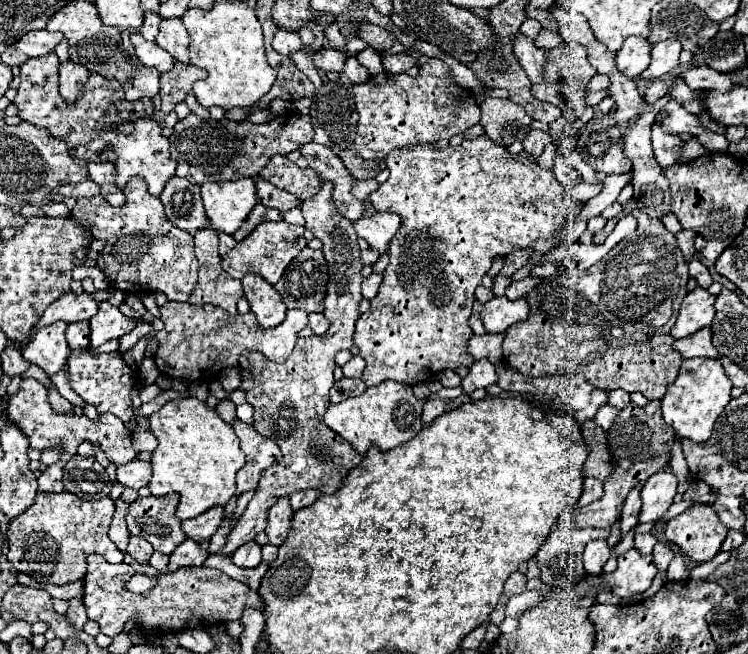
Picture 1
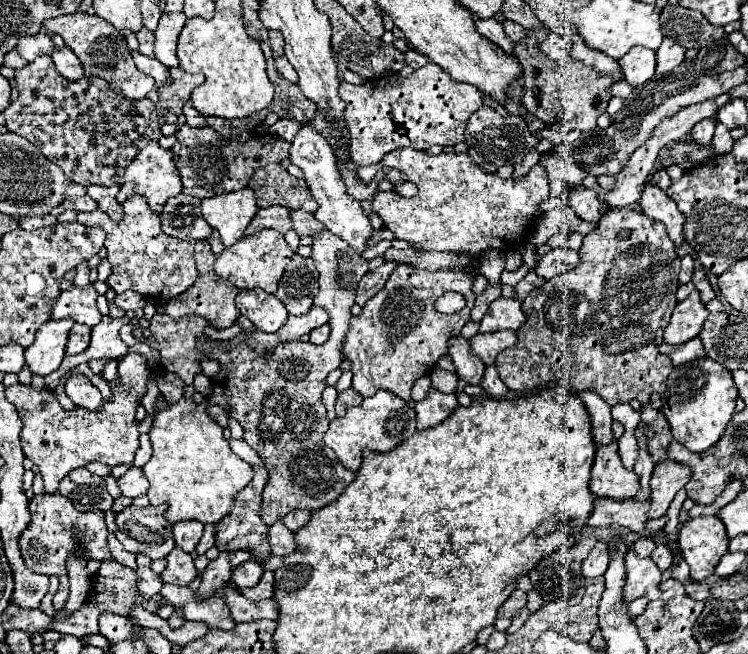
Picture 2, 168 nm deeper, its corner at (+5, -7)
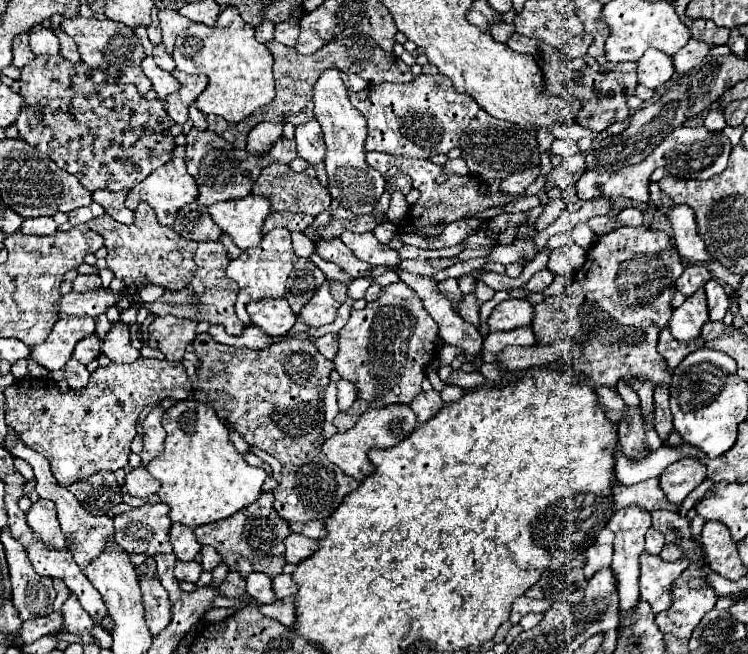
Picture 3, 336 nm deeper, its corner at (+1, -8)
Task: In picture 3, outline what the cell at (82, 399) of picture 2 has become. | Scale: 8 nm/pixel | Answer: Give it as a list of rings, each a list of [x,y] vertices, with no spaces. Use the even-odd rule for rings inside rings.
[[[74,358],[70,362],[66,362],[64,366],[64,374],[66,374],[66,380],[68,380],[68,386],[74,388],[74,390],[80,390],[88,384],[88,378],[90,378],[90,372],[86,370],[84,364],[76,362]]]

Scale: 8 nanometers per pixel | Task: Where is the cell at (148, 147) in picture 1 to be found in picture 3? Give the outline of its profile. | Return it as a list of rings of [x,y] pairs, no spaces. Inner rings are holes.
[[[178,146],[174,150],[174,158],[160,166],[156,172],[152,172],[146,180],[142,180],[140,184],[136,184],[130,192],[128,192],[128,198],[126,198],[126,206],[130,210],[134,210],[138,206],[138,202],[148,202],[154,210],[156,210],[156,218],[162,226],[172,226],[174,224],[174,214],[194,202],[198,198],[198,188],[196,188],[196,182],[194,178],[186,172],[186,162],[184,162],[184,146]]]

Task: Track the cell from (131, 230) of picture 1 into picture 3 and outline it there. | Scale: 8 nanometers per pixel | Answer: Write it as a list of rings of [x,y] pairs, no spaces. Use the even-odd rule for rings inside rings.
[[[146,202],[138,204],[138,208],[134,210],[134,224],[130,226],[112,220],[108,214],[90,220],[88,226],[104,238],[104,248],[108,250],[108,270],[112,270],[116,278],[124,280],[126,286],[134,284],[136,278],[146,276],[150,284],[164,286],[166,290],[182,290],[196,274],[196,244],[178,236],[172,228],[158,224],[152,206],[148,206]]]

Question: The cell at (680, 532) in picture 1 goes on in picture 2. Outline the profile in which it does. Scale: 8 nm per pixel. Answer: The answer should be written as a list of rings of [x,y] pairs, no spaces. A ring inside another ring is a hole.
[[[702,515],[680,527],[678,543],[690,565],[690,577],[702,581],[714,573],[716,563],[728,551],[728,533],[718,517]]]

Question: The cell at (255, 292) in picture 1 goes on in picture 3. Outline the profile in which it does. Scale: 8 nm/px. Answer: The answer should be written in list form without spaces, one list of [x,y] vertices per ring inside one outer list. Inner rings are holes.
[[[258,300],[246,306],[252,324],[262,328],[270,336],[284,336],[296,322],[296,314],[290,310],[288,300]]]

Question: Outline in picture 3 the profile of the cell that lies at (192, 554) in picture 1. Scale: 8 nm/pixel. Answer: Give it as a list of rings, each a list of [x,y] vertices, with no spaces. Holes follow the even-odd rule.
[[[194,560],[190,562],[176,562],[176,568],[174,568],[174,574],[176,574],[176,580],[186,580],[186,582],[198,582],[198,576],[202,572],[202,566]]]

